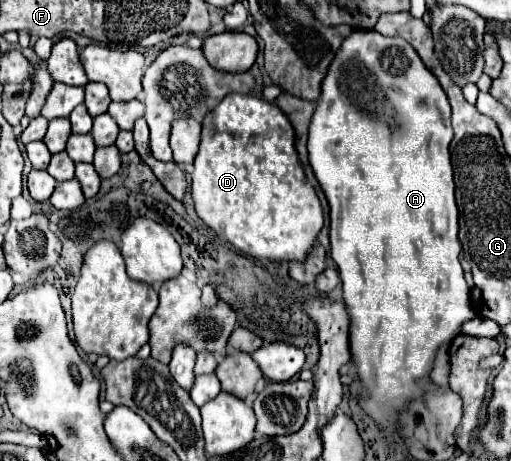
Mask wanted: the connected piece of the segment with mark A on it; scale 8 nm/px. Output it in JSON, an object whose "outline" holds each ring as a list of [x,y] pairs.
{"outline":[[[352,31],[352,35],[342,43],[338,57],[330,63],[330,73],[322,83],[322,97],[316,103],[316,111],[310,123],[310,137],[308,137],[308,153],[310,165],[314,175],[324,191],[328,205],[330,205],[330,255],[338,265],[340,279],[342,279],[342,297],[346,303],[346,311],[350,315],[350,353],[356,365],[356,375],[362,385],[360,389],[360,407],[374,417],[374,421],[382,427],[382,433],[388,437],[392,431],[398,433],[396,421],[398,413],[406,409],[412,399],[422,397],[422,387],[418,379],[426,379],[434,367],[436,355],[446,341],[452,341],[462,325],[470,321],[476,313],[472,309],[470,287],[464,279],[464,269],[458,261],[462,251],[462,243],[458,239],[458,207],[454,199],[454,171],[450,161],[450,141],[452,141],[452,125],[450,125],[450,103],[440,87],[438,79],[426,69],[418,53],[412,49],[410,43],[396,37],[384,37],[376,31]]]}

